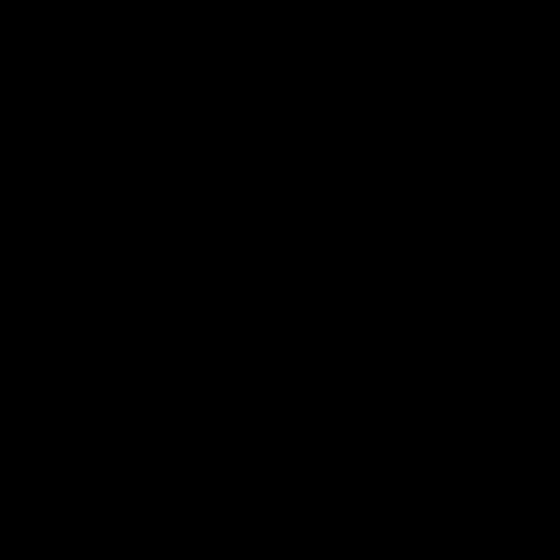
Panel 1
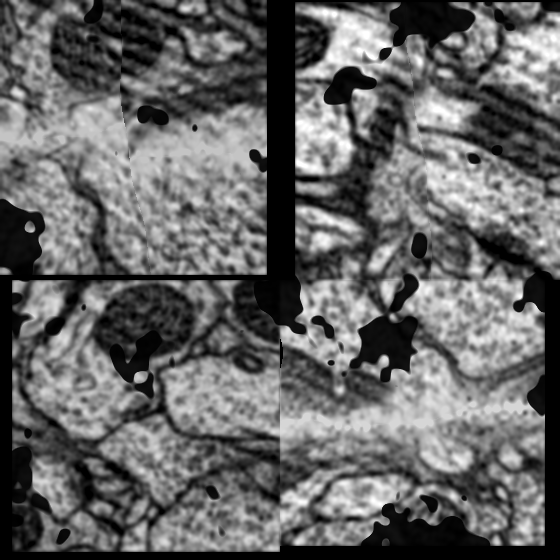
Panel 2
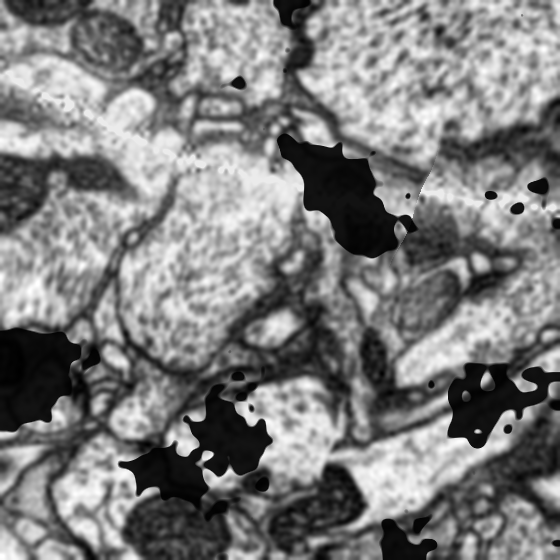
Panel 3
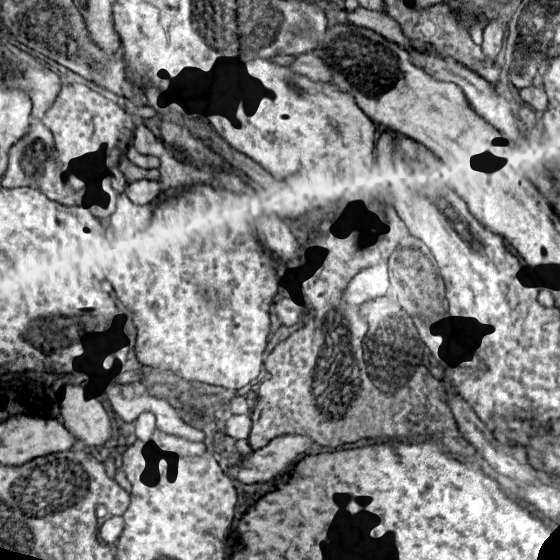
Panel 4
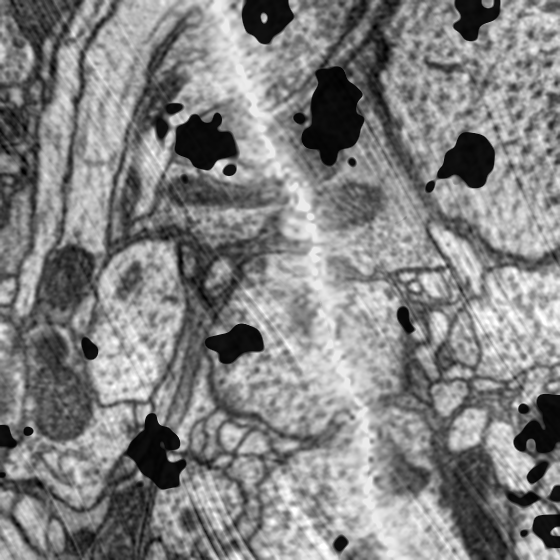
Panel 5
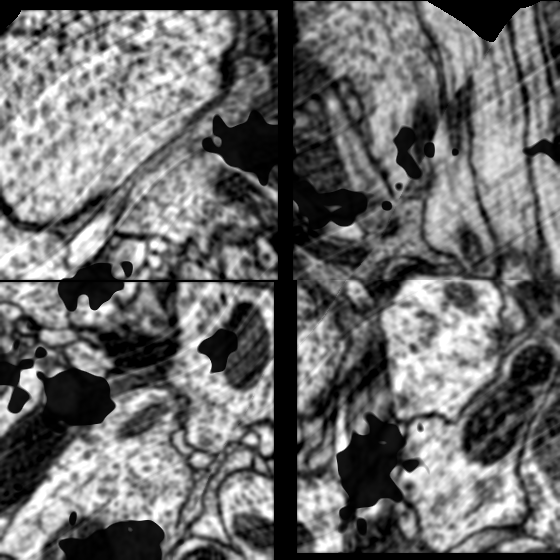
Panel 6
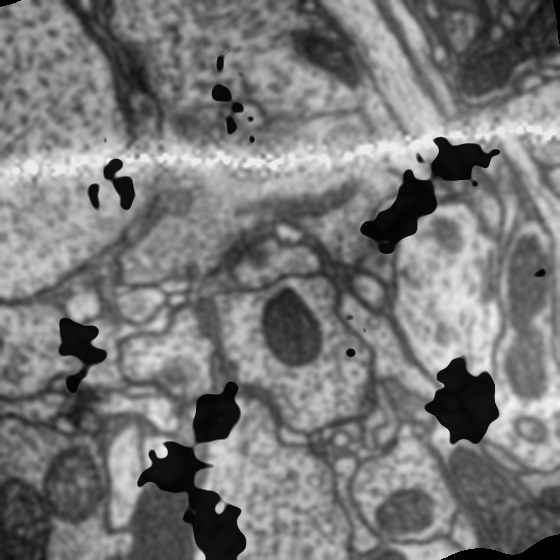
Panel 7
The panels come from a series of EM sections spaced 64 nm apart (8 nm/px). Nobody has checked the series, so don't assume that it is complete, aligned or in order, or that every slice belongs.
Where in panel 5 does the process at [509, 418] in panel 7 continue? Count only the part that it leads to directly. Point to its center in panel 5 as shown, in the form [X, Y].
[62, 415]

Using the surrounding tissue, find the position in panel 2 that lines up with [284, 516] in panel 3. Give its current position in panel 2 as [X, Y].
[256, 325]

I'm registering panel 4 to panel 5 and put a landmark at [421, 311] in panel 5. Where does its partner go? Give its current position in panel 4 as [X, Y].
[215, 403]

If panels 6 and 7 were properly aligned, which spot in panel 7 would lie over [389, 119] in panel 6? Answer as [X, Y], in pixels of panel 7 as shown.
[290, 82]

